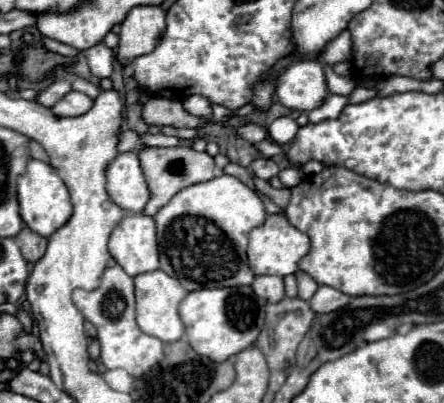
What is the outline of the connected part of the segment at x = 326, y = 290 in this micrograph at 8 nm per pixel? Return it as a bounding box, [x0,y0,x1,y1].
[309,286,349,314]

